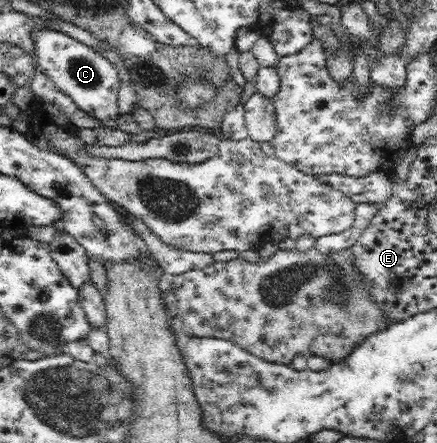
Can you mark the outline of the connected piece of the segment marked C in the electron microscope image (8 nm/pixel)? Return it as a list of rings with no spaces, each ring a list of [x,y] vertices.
[[[38,24],[31,29],[31,38],[34,42],[37,65],[41,67],[42,72],[47,75],[51,83],[70,96],[82,111],[98,119],[107,129],[114,129],[120,117],[117,103],[123,79],[116,67],[93,48],[66,33],[54,28],[38,29],[40,29]]]

